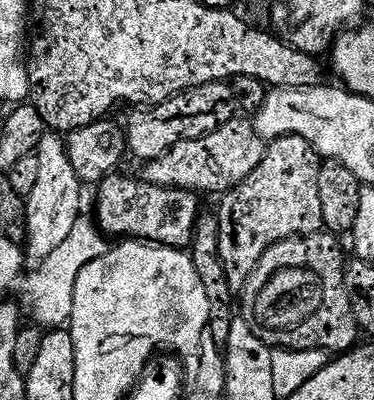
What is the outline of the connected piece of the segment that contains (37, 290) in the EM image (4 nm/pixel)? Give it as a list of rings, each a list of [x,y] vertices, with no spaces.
[[[81,217],[73,225],[73,233],[49,253],[38,264],[39,267],[23,283],[23,299],[31,310],[36,324],[43,329],[59,329],[70,320],[73,313],[73,293],[77,285],[77,277],[85,265],[99,259],[109,249],[109,243],[101,234],[98,226],[90,218]]]

